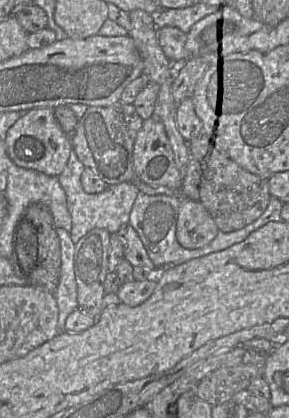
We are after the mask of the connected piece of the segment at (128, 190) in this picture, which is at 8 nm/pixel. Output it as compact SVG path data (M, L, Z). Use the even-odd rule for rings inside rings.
M72 149L63 172L57 176L67 196L67 206L72 220L70 234L75 244L93 229L106 229L111 234L116 234L122 227L130 224L130 213L140 192L134 184L123 182L108 186L101 193L87 193L81 182L85 168Z

